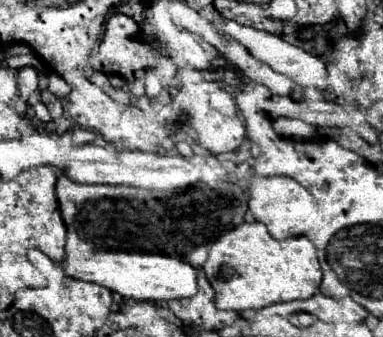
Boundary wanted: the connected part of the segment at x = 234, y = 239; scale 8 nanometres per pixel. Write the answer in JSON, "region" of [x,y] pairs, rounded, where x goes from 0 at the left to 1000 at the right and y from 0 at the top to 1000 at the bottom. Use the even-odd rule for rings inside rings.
{"region":[[[632,662],[564,709],[548,727],[533,810],[564,869],[564,911],[616,929],[684,917],[721,893],[804,887],[830,864],[841,834],[830,751],[804,697],[721,715],[684,662]]]}

